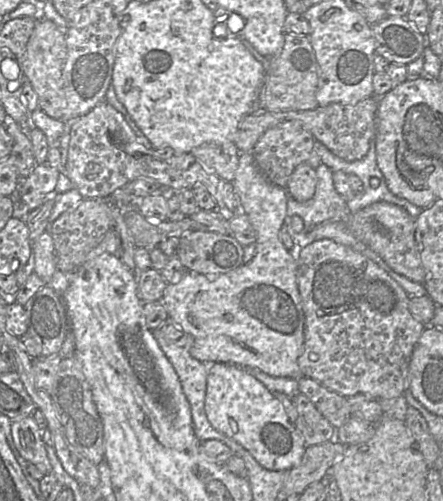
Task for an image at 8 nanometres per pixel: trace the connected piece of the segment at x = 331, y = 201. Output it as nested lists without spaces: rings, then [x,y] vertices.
[[[321,163],[316,169],[318,183],[314,196],[306,202],[298,202],[288,195],[287,216],[299,216],[304,221],[304,232],[327,221],[346,221],[349,213],[346,200],[336,191],[333,172]]]

